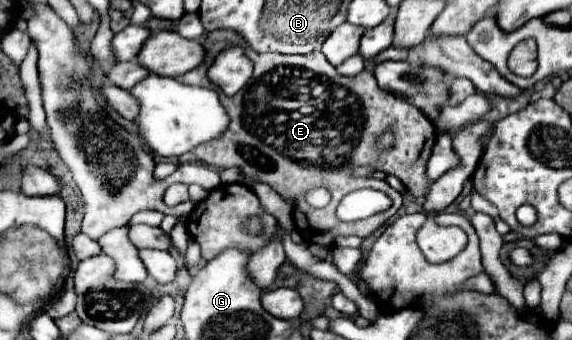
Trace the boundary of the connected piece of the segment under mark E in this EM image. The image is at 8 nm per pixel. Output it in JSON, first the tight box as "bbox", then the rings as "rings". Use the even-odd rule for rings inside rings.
{"bbox":[181,30,435,248],"rings":[[[231,30],[207,32],[201,42],[207,50],[207,58],[203,66],[181,76],[181,82],[213,88],[213,82],[207,78],[207,68],[213,64],[215,56],[229,46],[241,46],[245,50],[255,64],[255,74],[249,80],[249,88],[245,88],[247,104],[245,94],[235,94],[231,98],[221,94],[221,102],[231,116],[231,124],[223,138],[197,146],[193,154],[201,162],[219,170],[237,166],[245,176],[269,184],[277,194],[281,194],[281,198],[295,200],[295,226],[305,242],[327,248],[333,246],[337,236],[353,234],[367,238],[401,208],[401,194],[397,190],[393,190],[387,182],[355,176],[355,166],[371,164],[385,174],[397,176],[401,182],[405,182],[413,196],[425,196],[429,192],[431,180],[427,178],[425,168],[433,144],[427,140],[427,136],[435,136],[435,128],[421,110],[411,106],[411,102],[381,90],[373,72],[365,70],[353,78],[341,76],[321,52],[311,52],[305,56],[257,54],[247,46],[247,42],[243,42],[239,34]],[[387,130],[395,136],[393,146],[385,150],[375,148],[375,140]],[[315,186],[323,186],[331,192],[329,206],[311,208],[305,202],[303,192]],[[359,188],[373,188],[389,194],[393,208],[359,222],[337,220],[335,208],[339,200]]]}

